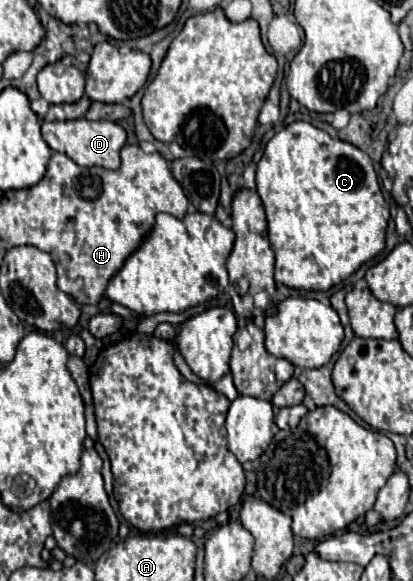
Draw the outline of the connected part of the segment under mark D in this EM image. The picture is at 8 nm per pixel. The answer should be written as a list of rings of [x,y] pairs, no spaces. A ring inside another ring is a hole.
[[[74,119],[74,121],[44,121],[42,123],[42,137],[52,151],[66,153],[78,165],[98,165],[104,169],[118,169],[120,167],[120,149],[126,143],[126,131],[122,125],[114,121],[88,121],[88,119]]]

